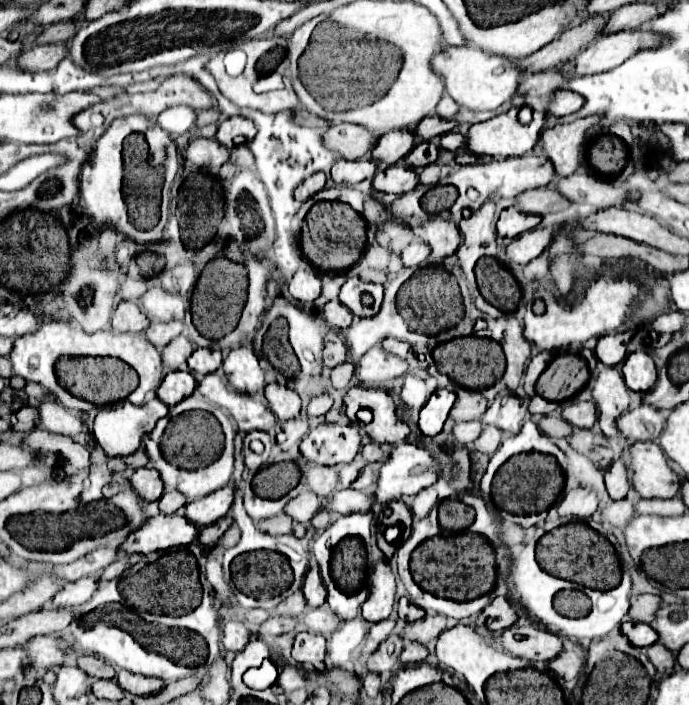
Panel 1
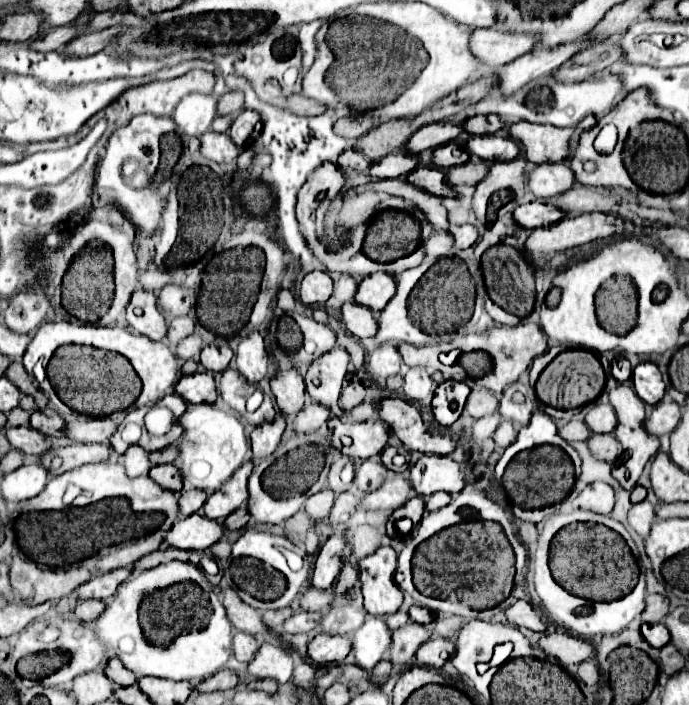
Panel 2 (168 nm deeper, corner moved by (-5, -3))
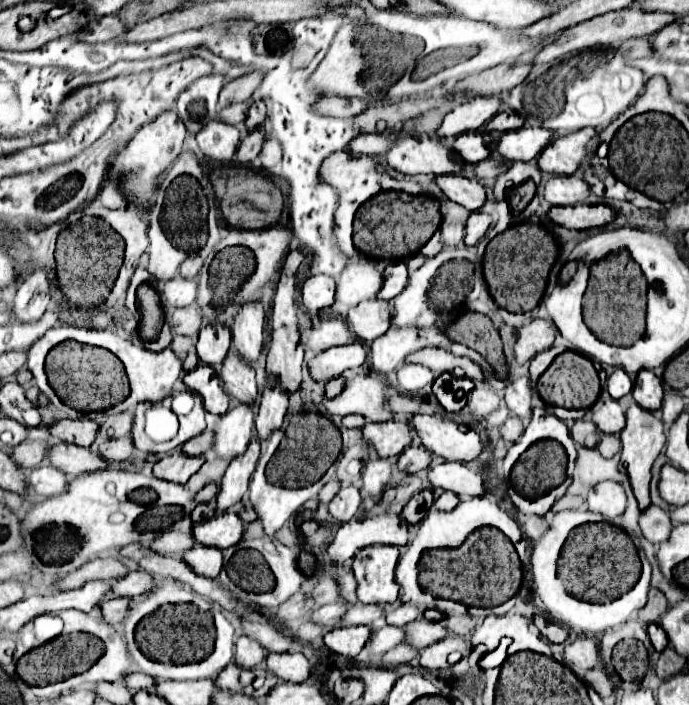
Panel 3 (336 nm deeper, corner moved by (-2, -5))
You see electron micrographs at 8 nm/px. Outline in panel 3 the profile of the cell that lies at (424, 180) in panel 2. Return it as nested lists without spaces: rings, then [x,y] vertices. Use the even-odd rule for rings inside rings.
[[[442,174],[442,176],[436,176],[434,182],[444,192],[446,198],[466,206],[468,210],[476,210],[484,204],[486,190],[474,178],[464,178],[458,174]]]

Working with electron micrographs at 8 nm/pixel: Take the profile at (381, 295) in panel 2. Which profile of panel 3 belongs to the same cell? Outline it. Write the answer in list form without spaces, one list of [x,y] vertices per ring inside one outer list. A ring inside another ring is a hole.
[[[404,262],[390,264],[384,270],[384,284],[380,288],[378,298],[380,300],[392,300],[394,296],[398,296],[402,292],[402,288],[406,286],[406,278],[408,278],[408,270],[406,270]]]

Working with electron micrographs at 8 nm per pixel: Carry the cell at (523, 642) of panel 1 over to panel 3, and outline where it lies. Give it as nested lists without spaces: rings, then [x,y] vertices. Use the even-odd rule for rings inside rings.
[[[578,636],[574,642],[564,642],[564,662],[582,670],[594,668],[600,662],[596,640]]]

